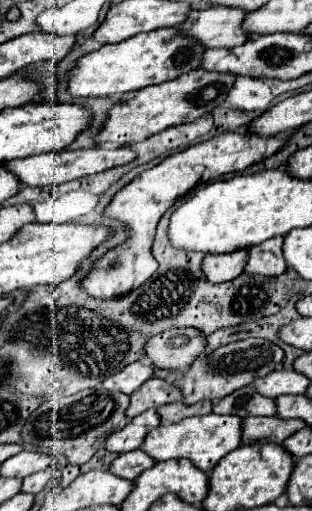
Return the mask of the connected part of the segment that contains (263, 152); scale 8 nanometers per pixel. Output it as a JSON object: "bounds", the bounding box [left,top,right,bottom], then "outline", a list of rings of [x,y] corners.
{"bounds":[83,131,287,299],"outline":[[[223,131],[207,141],[191,145],[189,149],[185,149],[181,153],[169,155],[153,169],[143,171],[139,177],[135,177],[127,187],[123,187],[113,197],[111,205],[105,211],[109,217],[115,217],[115,219],[121,219],[123,223],[127,223],[131,227],[131,237],[127,239],[127,243],[109,251],[93,265],[91,273],[83,281],[83,289],[91,297],[109,299],[109,297],[125,295],[131,289],[145,283],[157,269],[157,261],[151,255],[155,227],[157,227],[159,219],[163,217],[163,213],[179,197],[183,197],[191,189],[195,189],[197,183],[203,185],[203,183],[215,181],[223,175],[245,171],[247,167],[275,155],[285,145],[287,145],[287,137],[283,137],[283,135],[261,137],[261,135],[253,135],[251,131]]]}

